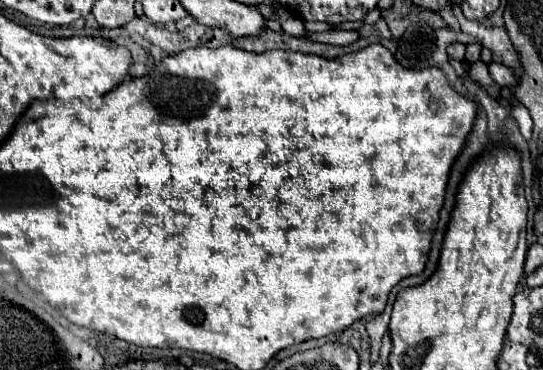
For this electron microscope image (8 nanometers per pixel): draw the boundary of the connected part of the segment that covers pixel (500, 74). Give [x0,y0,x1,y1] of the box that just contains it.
[487,61,515,88]

